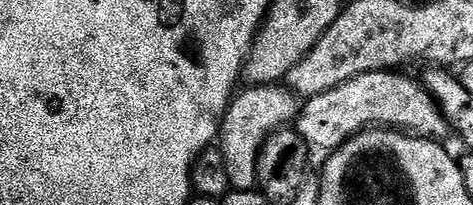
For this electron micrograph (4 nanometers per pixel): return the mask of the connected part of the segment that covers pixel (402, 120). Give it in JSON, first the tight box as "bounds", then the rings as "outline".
{"bounds":[297,70,449,152],"outline":[[[374,70],[333,88],[331,92],[308,98],[302,103],[297,119],[299,135],[306,140],[308,147],[315,149],[316,146],[322,152],[337,150],[342,142],[348,142],[360,130],[376,124],[436,140],[446,139],[449,134],[447,119],[427,87],[416,79],[415,82],[406,78],[403,72]]]}

